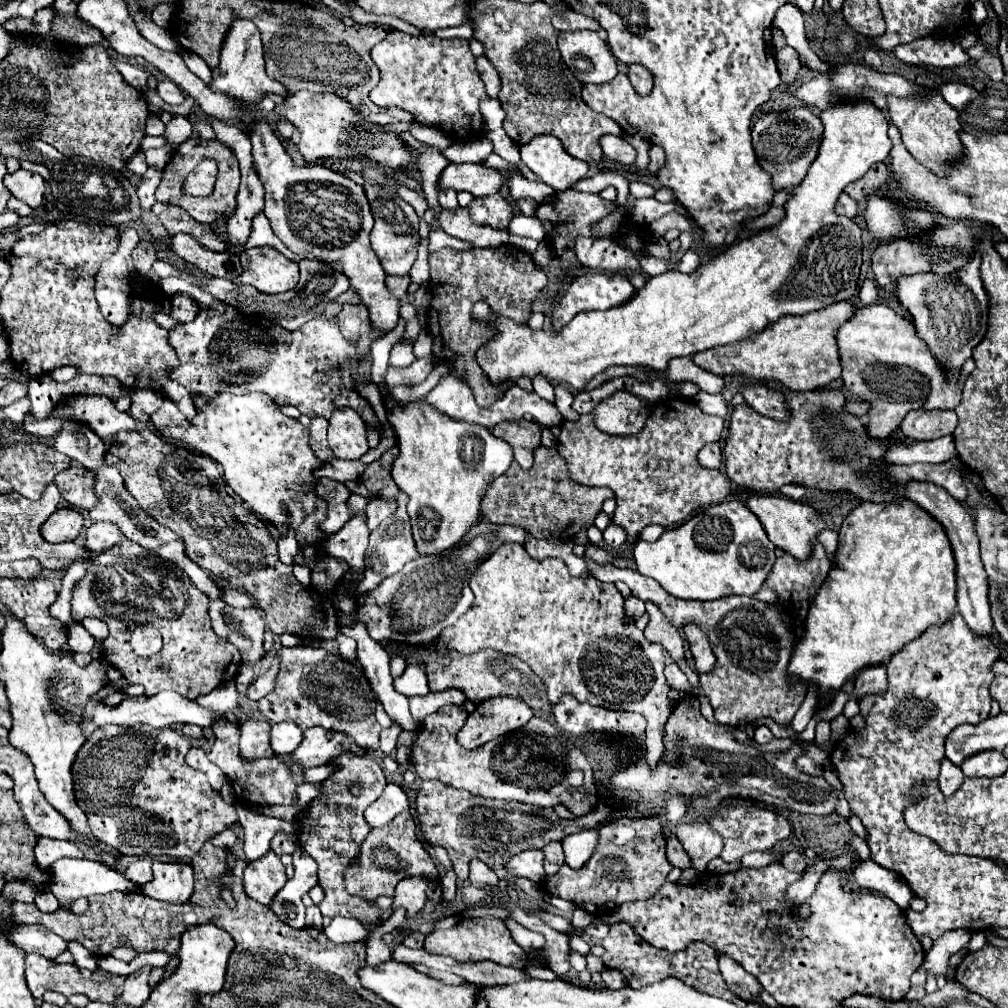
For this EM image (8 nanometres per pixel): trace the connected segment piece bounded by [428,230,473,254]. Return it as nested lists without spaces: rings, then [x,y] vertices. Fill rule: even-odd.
[[[432,230],[430,236],[428,236],[428,252],[432,254],[432,252],[444,248],[444,246],[458,248],[458,250],[470,250],[473,248],[468,242],[458,240],[458,238],[452,238],[446,232],[442,232],[442,230]]]

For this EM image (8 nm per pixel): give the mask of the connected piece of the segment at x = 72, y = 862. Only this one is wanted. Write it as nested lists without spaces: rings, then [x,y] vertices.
[[[60,858],[50,868],[50,890],[60,900],[62,908],[80,896],[106,894],[110,890],[140,890],[124,874],[108,868],[106,864],[84,858]]]

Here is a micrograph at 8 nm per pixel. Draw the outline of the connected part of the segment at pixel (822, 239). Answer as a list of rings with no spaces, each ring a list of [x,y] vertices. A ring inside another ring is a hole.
[[[860,100],[860,104],[834,104],[832,108],[826,108],[820,118],[824,124],[824,140],[818,158],[810,166],[802,184],[794,188],[792,198],[784,206],[786,218],[778,226],[758,232],[752,238],[742,238],[724,254],[702,264],[694,274],[666,272],[650,278],[646,286],[622,306],[606,312],[580,312],[580,316],[566,324],[558,334],[554,330],[532,332],[528,326],[506,318],[496,320],[496,338],[478,348],[478,364],[488,374],[490,382],[500,384],[506,378],[518,380],[520,376],[532,378],[536,374],[544,374],[548,380],[568,384],[572,390],[580,392],[598,372],[610,366],[642,364],[662,372],[668,366],[668,360],[676,356],[690,356],[712,346],[738,342],[764,330],[780,316],[806,314],[840,300],[850,300],[858,288],[862,266],[860,226],[846,216],[838,216],[834,212],[834,204],[850,182],[864,176],[872,164],[886,160],[892,144],[886,134],[886,114],[874,104],[868,104],[868,100]]]

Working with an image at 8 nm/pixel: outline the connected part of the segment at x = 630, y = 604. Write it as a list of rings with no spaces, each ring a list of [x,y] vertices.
[[[630,596],[630,598],[626,600],[626,614],[628,614],[630,618],[640,618],[640,616],[644,614],[644,602],[638,600],[636,596]]]

